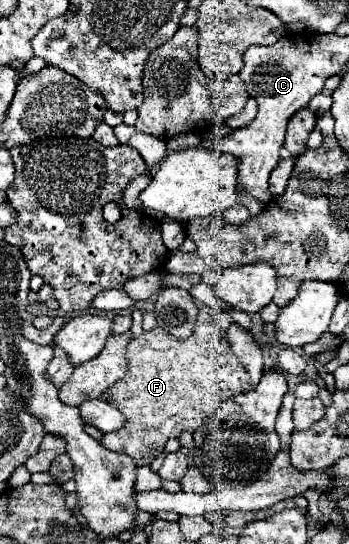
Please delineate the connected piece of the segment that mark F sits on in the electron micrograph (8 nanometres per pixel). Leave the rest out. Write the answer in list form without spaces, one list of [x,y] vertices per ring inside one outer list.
[[[203,310],[189,338],[177,338],[155,328],[133,338],[126,355],[128,372],[107,390],[107,398],[125,414],[127,424],[119,432],[105,434],[101,444],[113,452],[133,456],[137,466],[151,464],[169,438],[179,438],[183,430],[195,432],[217,410],[219,402],[249,390],[249,376],[239,358],[231,354],[227,332]]]

